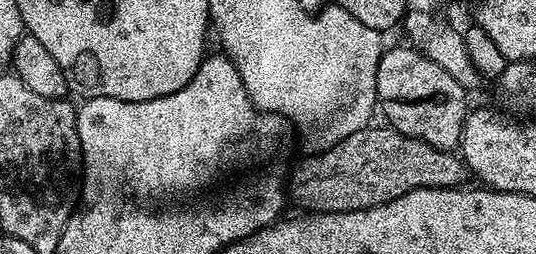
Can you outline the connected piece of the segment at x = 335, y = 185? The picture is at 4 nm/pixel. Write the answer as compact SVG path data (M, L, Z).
M371 124L365 126L360 132L352 132L352 136L344 136L344 140L340 140L332 148L311 153L309 155L311 158L304 159L303 162L295 168L294 175L291 176L290 182L288 178L288 190L292 195L293 201L295 198L300 205L306 206L302 208L310 212L335 214L336 212L352 212L353 210L367 210L368 208L383 206L384 204L388 204L388 200L396 200L396 196L404 196L404 192L408 192L409 190L419 190L420 188L440 188L441 190L445 190L447 188L457 187L459 183L461 183L458 181L461 180L462 174L464 175L464 163L457 153L441 150L432 144L424 144L424 140L416 140L415 138L404 136L399 130L395 130L394 127L389 124L381 125L382 126Z

